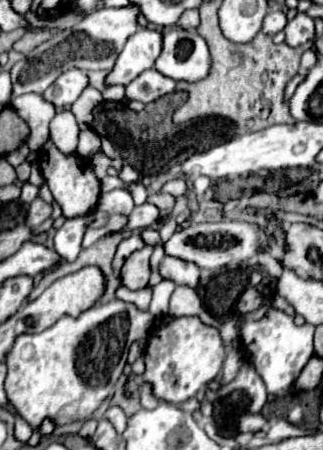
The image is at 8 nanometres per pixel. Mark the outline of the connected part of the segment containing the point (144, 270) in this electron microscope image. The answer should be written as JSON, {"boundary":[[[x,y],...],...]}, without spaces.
{"boundary":[[[144,245],[140,251],[134,251],[126,259],[126,263],[124,263],[122,271],[120,271],[120,279],[122,279],[124,287],[128,287],[128,289],[142,289],[142,287],[148,285],[152,251],[154,251],[152,245]]]}

